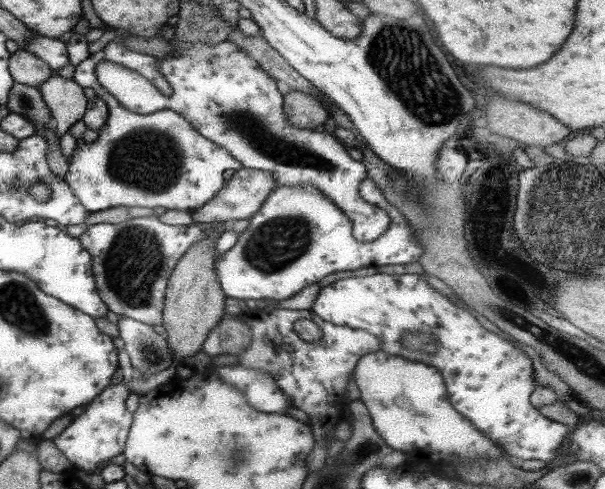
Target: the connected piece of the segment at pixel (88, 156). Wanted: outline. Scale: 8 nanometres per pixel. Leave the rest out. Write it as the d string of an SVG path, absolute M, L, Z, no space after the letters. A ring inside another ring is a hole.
M114 38L105 46L90 54L86 60L82 60L74 68L72 81L82 88L89 87L96 93L95 97L102 99L108 106L107 120L102 129L98 130L97 139L92 143L85 143L72 151L72 158L68 163L68 170L64 182L70 187L70 192L76 196L78 202L84 207L88 214L114 207L142 207L142 208L165 208L165 210L194 211L204 206L216 196L218 190L224 186L224 170L232 168L238 170L241 164L232 158L232 155L224 148L206 140L200 136L191 125L184 120L183 116L176 114L173 110L164 109L151 112L150 114L136 114L126 110L116 99L114 99L100 84L96 82L94 69L102 61L118 64L128 70L135 71L145 77L153 88L156 88L162 96L169 98L172 95L172 88L160 72L156 72L155 57L132 52L124 46L120 38Z

